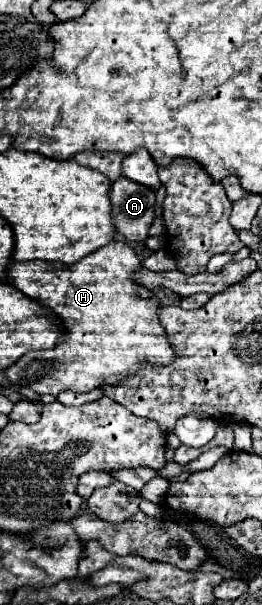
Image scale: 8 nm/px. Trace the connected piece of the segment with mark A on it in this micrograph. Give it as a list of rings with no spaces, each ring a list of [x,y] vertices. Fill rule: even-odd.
[[[121,176],[111,186],[111,204],[117,232],[129,242],[145,242],[155,218],[155,192]]]

